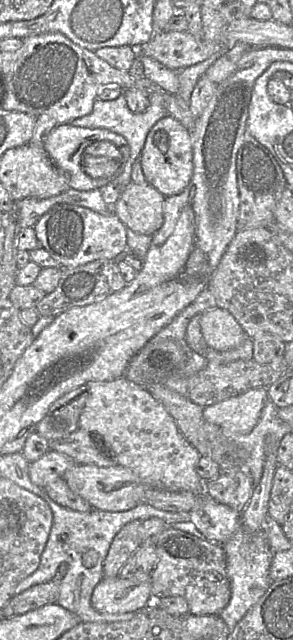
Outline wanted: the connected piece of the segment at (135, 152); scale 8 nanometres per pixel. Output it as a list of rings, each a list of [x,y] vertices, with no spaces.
[[[163,91],[149,94],[149,107],[142,113],[133,113],[128,105],[124,93],[115,100],[104,101],[96,98],[92,112],[86,116],[73,119],[66,124],[85,128],[104,128],[123,136],[130,148],[130,160],[133,163],[140,160],[147,135],[160,119],[169,116],[163,101]]]

